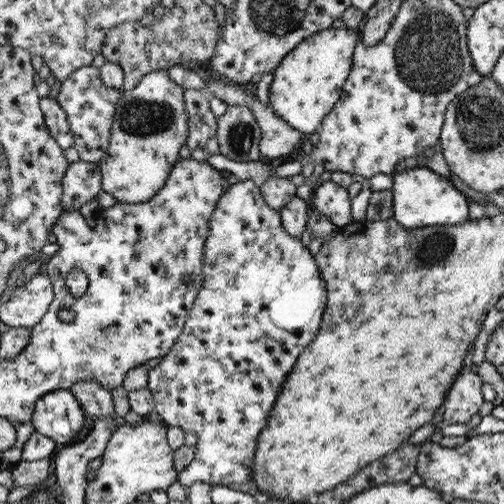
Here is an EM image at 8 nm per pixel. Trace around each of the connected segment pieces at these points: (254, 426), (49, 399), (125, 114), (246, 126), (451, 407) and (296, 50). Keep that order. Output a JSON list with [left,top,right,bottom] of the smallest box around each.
[[148,180,327,488],[33,389,89,443],[99,69,189,204],[216,106,262,162],[442,367,484,425],[269,26,358,137]]

